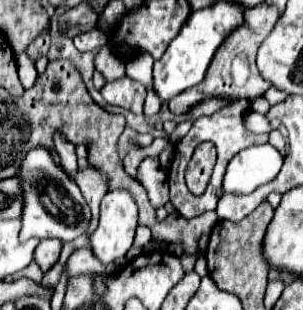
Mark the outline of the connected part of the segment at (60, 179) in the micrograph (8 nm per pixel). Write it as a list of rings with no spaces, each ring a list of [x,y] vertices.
[[[32,147],[32,151],[28,151],[28,155],[24,157],[16,179],[20,181],[24,195],[20,239],[26,241],[30,237],[56,237],[66,243],[86,231],[90,221],[90,207],[80,195],[80,187],[76,187],[76,183],[72,183],[72,177],[54,161],[48,147]]]

